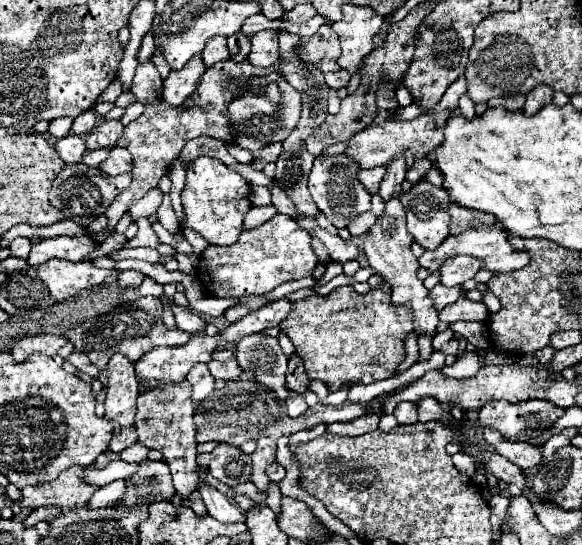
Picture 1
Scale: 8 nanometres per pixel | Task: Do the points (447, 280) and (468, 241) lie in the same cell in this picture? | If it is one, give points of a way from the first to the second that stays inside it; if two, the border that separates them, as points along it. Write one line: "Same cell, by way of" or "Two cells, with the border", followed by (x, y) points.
Two cells, with the border (439, 272), (440, 267), (448, 259), (453, 259), (454, 257), (464, 255), (472, 256), (476, 259), (479, 259), (479, 262), (481, 262), (481, 269)

